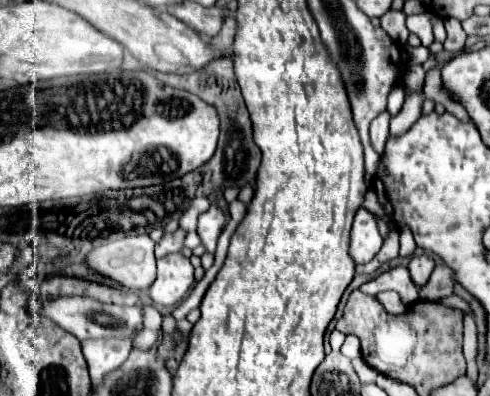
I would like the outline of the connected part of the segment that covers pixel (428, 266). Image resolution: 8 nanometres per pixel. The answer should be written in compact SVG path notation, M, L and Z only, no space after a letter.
M413 256L407 268L409 268L411 280L415 282L415 286L423 286L435 268L435 262L427 256Z

